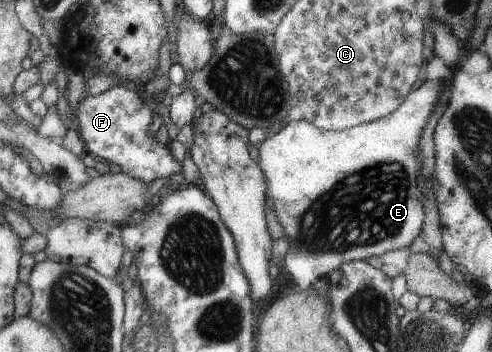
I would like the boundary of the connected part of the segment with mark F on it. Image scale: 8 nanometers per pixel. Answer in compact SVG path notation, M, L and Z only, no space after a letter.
M115 85L97 95L84 96L76 105L73 122L84 146L84 153L107 164L118 164L122 173L152 182L179 168L167 151L167 146L158 144L154 136L146 134L152 114L134 90Z

